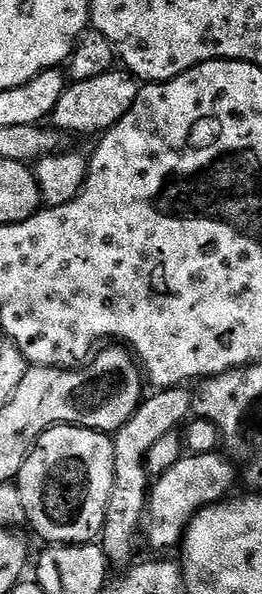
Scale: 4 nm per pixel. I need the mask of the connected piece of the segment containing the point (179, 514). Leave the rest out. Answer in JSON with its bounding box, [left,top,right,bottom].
[143,452,239,550]

